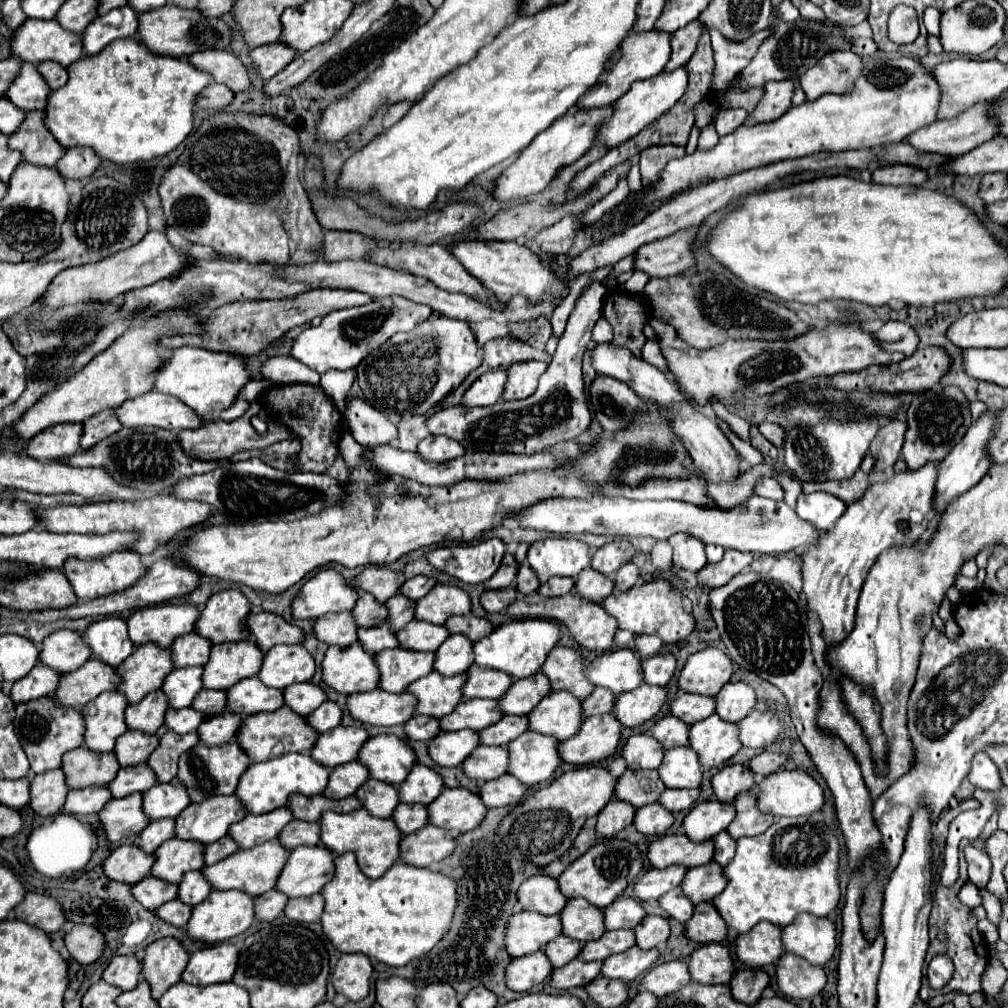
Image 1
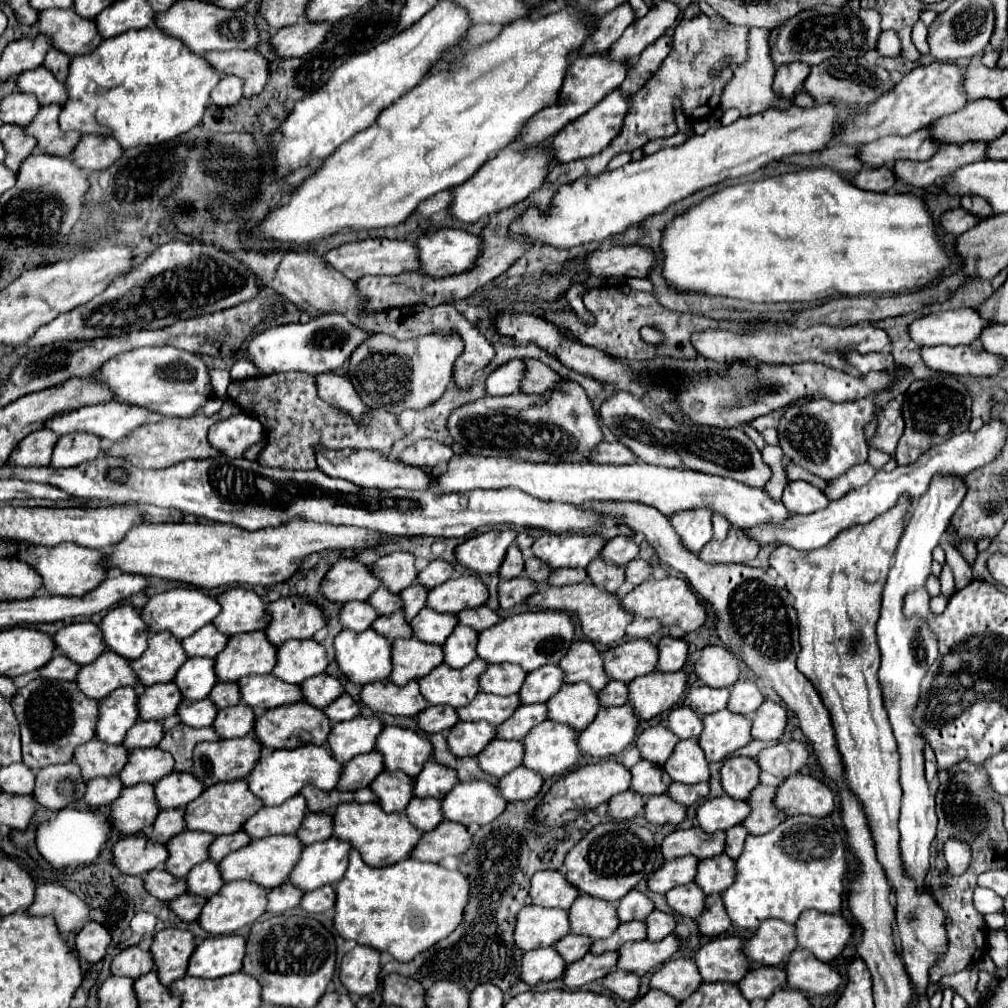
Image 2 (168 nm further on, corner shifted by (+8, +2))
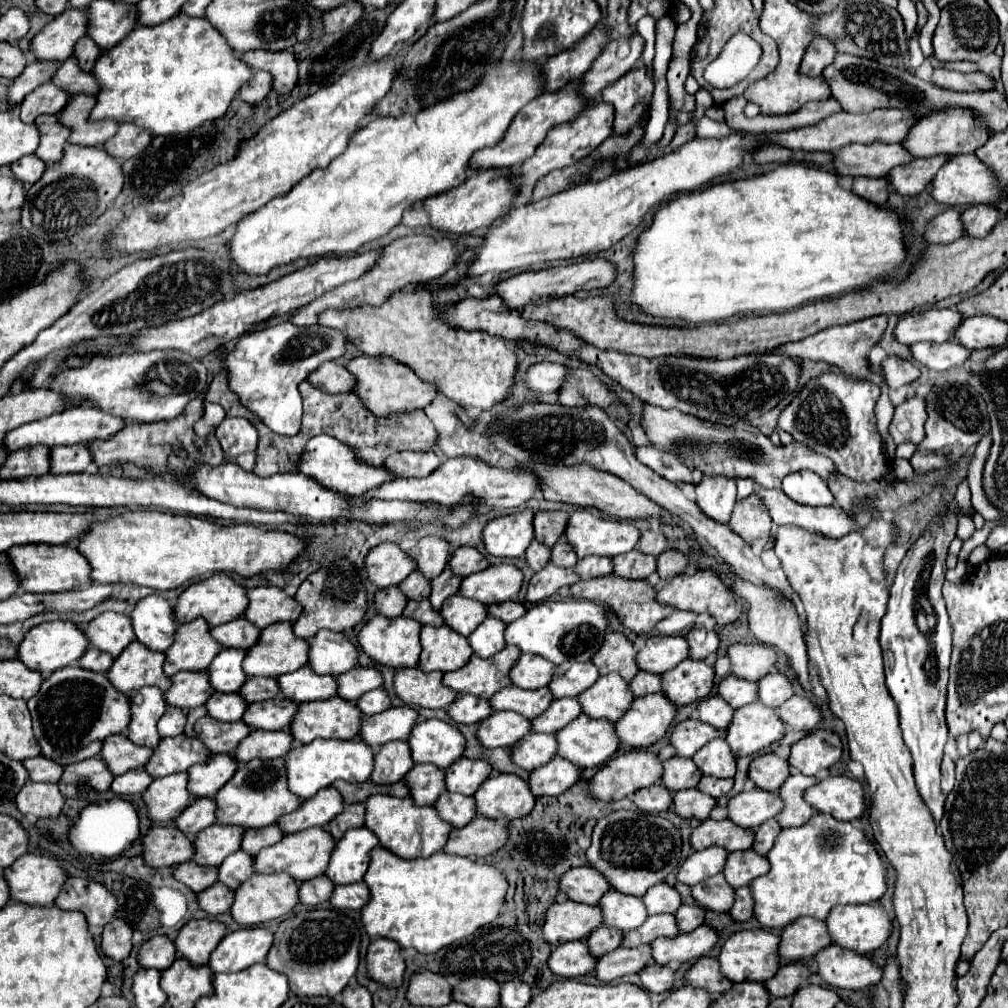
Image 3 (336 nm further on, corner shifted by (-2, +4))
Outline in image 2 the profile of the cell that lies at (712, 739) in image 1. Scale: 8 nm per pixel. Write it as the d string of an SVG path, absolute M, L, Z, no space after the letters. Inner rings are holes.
M727 709L705 715L699 745L707 761L723 761L751 741L751 721Z

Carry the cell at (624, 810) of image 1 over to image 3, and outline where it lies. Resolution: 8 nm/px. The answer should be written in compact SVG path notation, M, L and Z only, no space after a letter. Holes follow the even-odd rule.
M655 783L651 787L645 787L645 789L639 789L635 795L633 795L633 801L635 805L641 809L641 811L647 811L647 813L653 813L653 811L667 811L673 803L673 793L667 791L661 783Z

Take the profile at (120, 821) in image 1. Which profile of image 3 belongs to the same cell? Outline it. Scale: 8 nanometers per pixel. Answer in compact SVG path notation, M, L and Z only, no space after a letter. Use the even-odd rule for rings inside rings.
M173 773L155 779L143 793L143 799L149 807L151 821L169 823L177 819L195 797L187 791L187 773Z

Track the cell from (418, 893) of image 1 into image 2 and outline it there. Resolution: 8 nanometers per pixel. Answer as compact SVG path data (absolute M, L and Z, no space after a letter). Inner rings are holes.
M357 849L349 851L349 865L339 883L335 883L335 917L333 925L343 939L353 939L359 945L373 947L377 951L387 951L397 961L411 961L421 951L429 949L437 941L445 939L459 923L463 915L463 907L469 897L469 883L459 871L449 871L439 867L437 863L423 863L417 859L403 859L389 867L373 869L367 867L357 853Z

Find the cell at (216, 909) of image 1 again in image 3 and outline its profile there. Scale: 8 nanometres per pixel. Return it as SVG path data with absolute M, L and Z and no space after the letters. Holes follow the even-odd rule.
M255 873L235 891L235 903L231 907L231 915L241 925L259 925L265 921L273 921L289 913L299 903L297 889L299 889L297 879L287 873L269 873L269 875Z

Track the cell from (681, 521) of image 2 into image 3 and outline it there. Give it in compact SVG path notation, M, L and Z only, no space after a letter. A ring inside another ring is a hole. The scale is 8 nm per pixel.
M703 475L695 487L701 511L719 523L727 523L737 497L735 479L725 479L725 475Z

